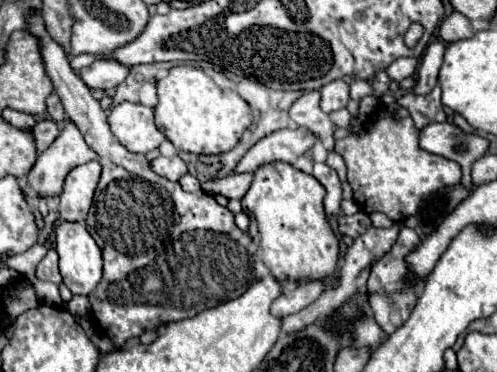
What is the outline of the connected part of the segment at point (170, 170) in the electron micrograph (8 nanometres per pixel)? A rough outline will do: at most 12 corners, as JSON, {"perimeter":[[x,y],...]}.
{"perimeter":[[159,156],[151,162],[153,172],[177,182],[187,174],[179,158]]}

